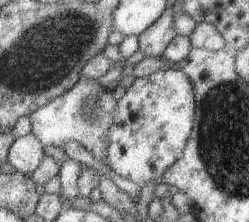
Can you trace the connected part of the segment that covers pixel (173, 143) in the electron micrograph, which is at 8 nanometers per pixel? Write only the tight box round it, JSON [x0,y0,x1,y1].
[109,68,198,188]

